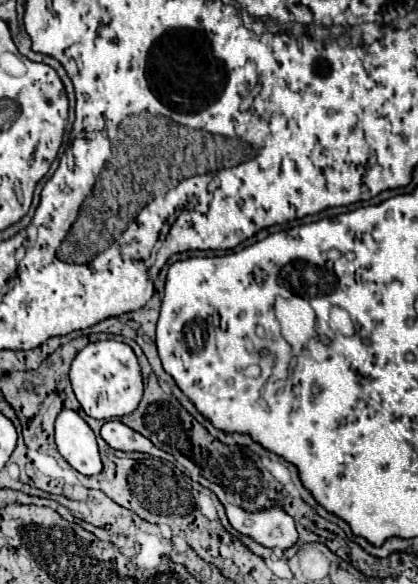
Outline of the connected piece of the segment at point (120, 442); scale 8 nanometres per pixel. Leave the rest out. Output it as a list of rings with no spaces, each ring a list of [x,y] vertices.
[[[106,421],[102,431],[100,431],[102,439],[116,451],[134,451],[134,453],[146,453],[146,455],[154,455],[160,459],[166,459],[170,463],[176,463],[176,459],[170,453],[164,453],[160,449],[156,449],[144,435],[136,433],[134,429],[128,429],[124,423],[120,421]]]

